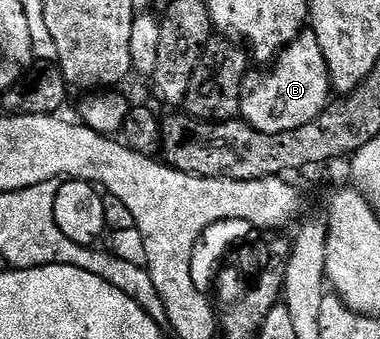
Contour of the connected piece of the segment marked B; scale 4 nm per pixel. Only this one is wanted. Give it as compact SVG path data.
M304 31L299 34L298 39L283 50L281 56L274 62L272 71L268 77L263 77L256 87L254 97L251 91L244 92L241 99L239 112L242 120L252 125L257 131L265 135L277 135L278 133L292 133L297 127L305 127L305 123L313 123L327 110L333 101L333 90L331 88L331 72L325 63L325 55L317 43L314 32Z

